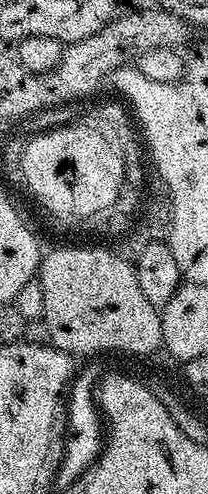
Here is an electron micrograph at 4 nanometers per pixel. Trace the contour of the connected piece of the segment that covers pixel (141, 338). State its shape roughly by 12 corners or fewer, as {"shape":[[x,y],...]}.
{"shape":[[115,249],[40,259],[57,350],[152,355],[164,337]]}

